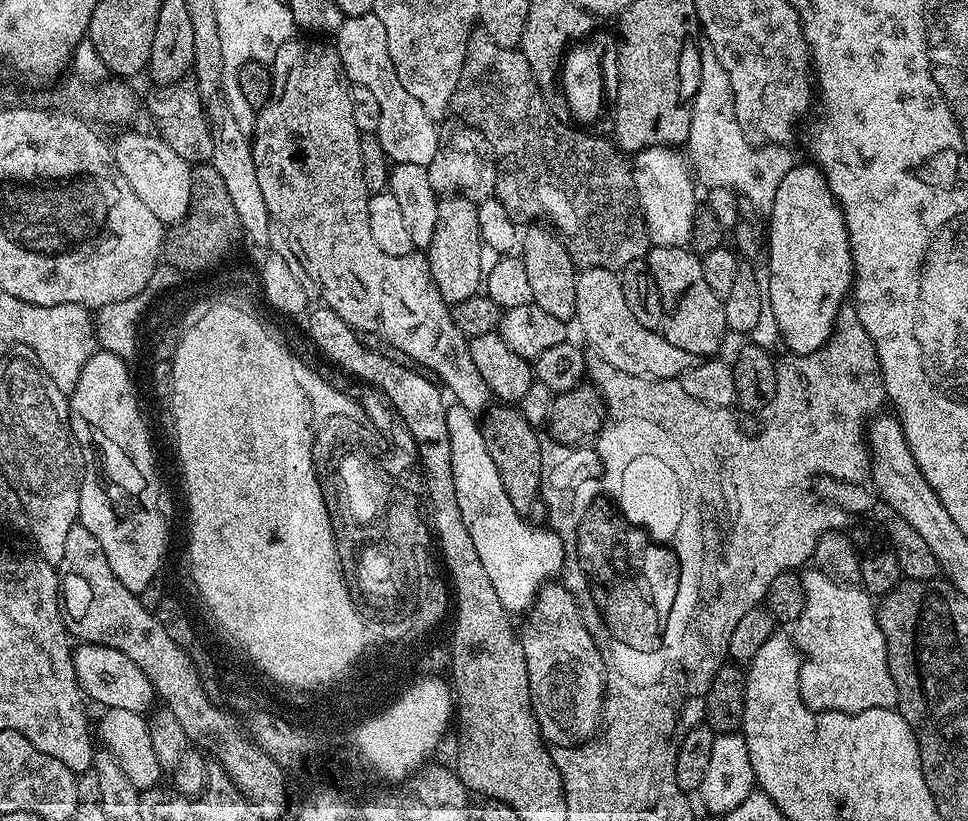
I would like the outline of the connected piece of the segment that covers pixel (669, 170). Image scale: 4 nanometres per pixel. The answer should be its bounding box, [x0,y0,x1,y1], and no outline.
[632,146,698,248]

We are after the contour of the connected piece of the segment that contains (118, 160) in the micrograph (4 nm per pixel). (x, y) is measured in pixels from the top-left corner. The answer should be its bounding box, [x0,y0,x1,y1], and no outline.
[113,132,192,226]

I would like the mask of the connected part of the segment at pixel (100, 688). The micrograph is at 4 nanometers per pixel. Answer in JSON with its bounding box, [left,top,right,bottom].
[72,643,157,714]

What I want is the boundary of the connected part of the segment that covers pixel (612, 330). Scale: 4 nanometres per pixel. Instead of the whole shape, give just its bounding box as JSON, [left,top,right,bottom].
[575,268,698,380]

